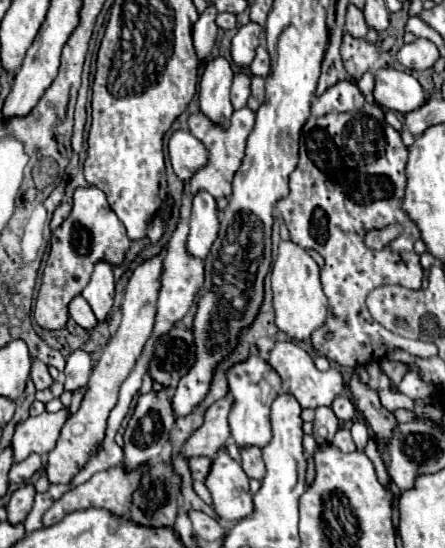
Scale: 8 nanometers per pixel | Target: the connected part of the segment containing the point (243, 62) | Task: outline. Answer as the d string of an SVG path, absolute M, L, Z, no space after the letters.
M248 22L238 30L238 34L232 40L232 62L236 68L246 70L254 58L254 50L260 44L260 32L262 26L256 22Z

